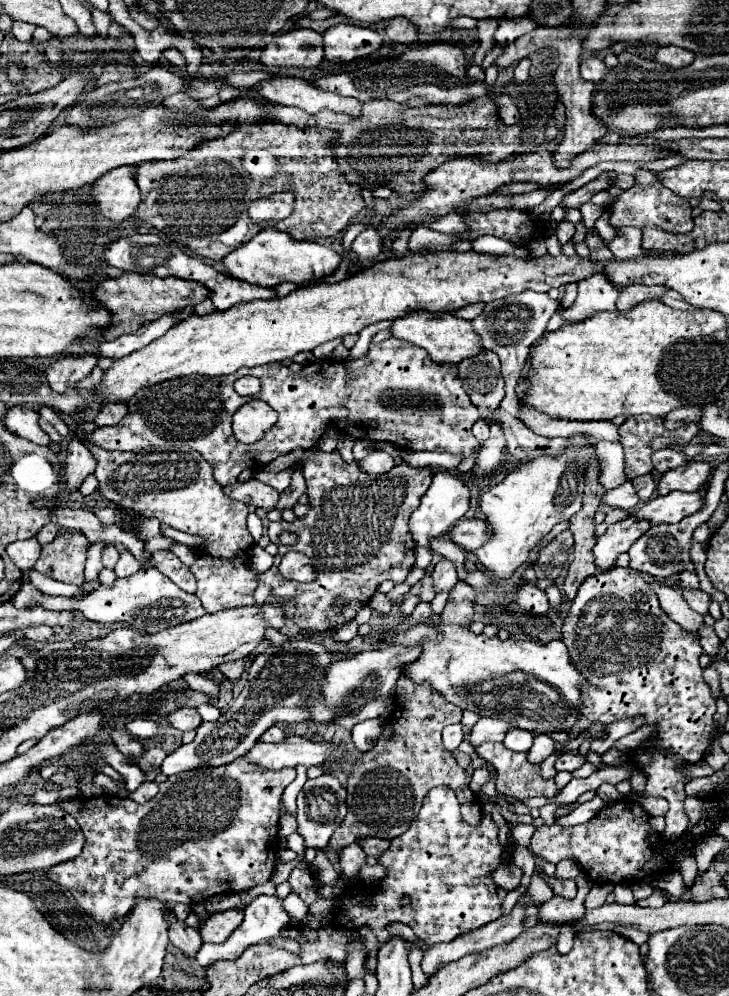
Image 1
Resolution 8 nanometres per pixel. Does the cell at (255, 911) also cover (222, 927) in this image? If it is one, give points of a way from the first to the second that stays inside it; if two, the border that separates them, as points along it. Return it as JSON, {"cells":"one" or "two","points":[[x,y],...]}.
{"cells":"two","points":[[203,943],[221,944],[222,942],[228,940],[228,938],[232,935],[232,932],[236,928],[239,928],[240,924],[242,924],[243,910]]}

